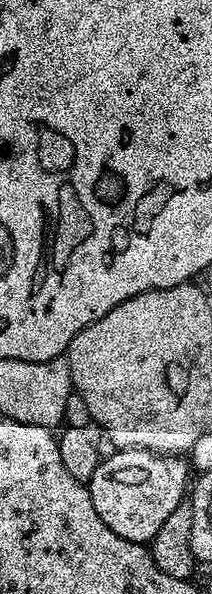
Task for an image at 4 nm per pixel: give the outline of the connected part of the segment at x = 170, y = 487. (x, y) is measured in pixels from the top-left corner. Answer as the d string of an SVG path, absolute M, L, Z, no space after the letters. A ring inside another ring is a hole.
M142 448L113 453L113 456L105 455L101 459L98 470L94 470L94 478L87 483L94 510L98 510L98 518L102 518L114 534L127 540L151 542L162 522L174 514L179 504L185 503L190 488L189 461L146 452Z

